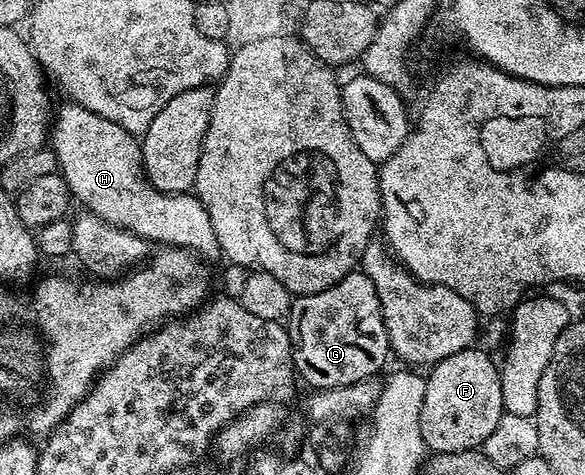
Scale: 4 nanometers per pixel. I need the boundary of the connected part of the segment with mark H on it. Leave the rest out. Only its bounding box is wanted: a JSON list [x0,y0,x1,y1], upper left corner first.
[51,102,221,262]

